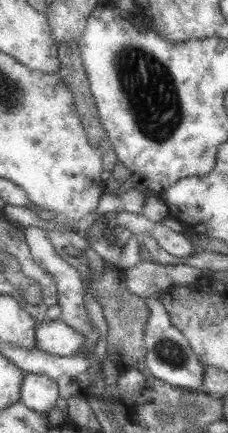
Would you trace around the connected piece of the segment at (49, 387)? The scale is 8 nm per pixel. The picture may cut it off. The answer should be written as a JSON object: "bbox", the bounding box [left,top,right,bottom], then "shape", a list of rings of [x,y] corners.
{"bbox":[21,373,60,413],"shape":[[[41,373],[25,374],[24,384],[21,387],[21,401],[31,409],[47,413],[59,401],[60,385],[47,375]]]}

